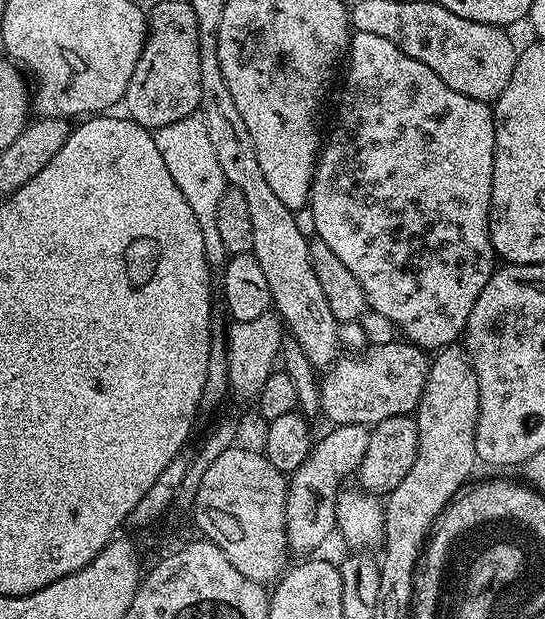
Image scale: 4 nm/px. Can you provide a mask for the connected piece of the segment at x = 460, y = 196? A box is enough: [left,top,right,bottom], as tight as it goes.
[309,31,497,349]

